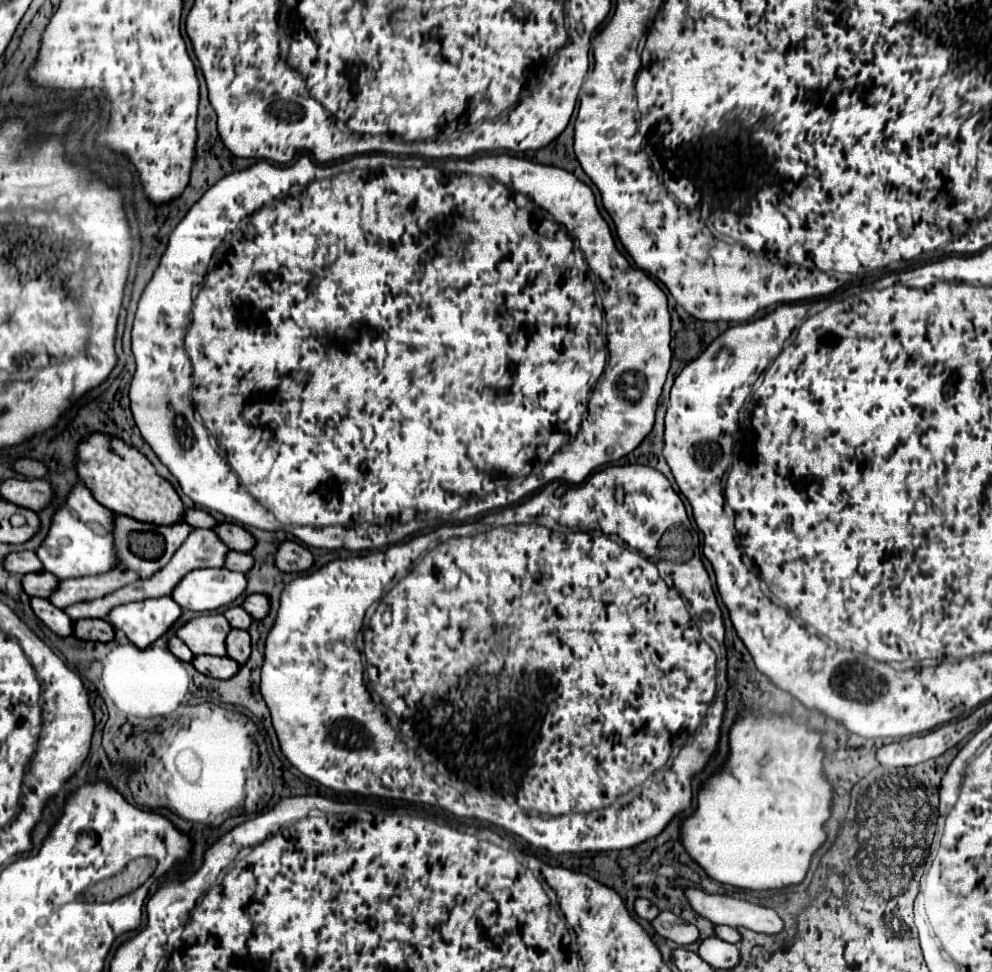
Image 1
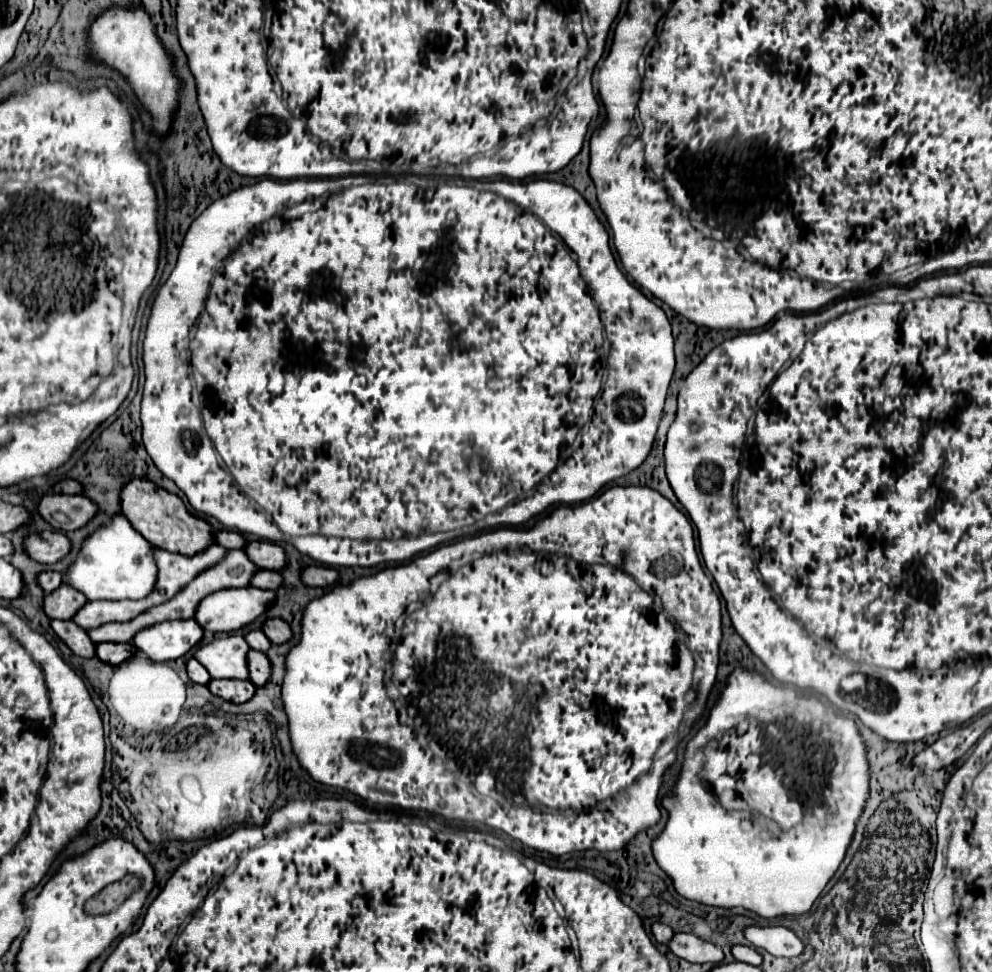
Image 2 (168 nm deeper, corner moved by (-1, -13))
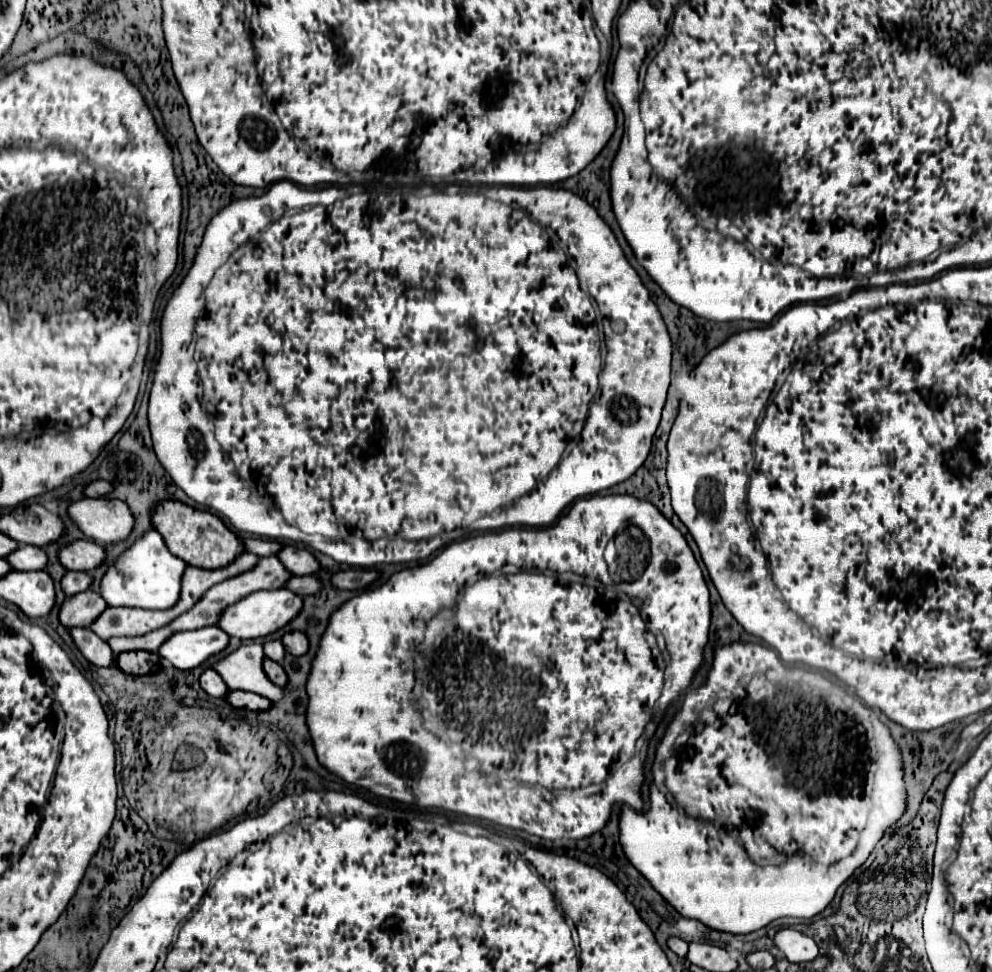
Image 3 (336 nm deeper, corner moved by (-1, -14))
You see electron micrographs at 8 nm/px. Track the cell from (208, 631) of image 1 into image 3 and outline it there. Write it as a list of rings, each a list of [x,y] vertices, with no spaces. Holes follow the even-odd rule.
[[[248,643],[240,645],[236,651],[220,657],[212,669],[224,679],[228,689],[240,689],[258,693],[270,701],[278,701],[282,697],[282,687],[270,683],[270,679],[262,671],[262,645]]]

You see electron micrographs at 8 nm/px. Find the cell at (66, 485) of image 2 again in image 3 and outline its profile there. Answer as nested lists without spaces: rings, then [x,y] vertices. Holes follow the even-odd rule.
[[[92,481],[84,487],[84,497],[102,497],[112,489],[108,481]]]

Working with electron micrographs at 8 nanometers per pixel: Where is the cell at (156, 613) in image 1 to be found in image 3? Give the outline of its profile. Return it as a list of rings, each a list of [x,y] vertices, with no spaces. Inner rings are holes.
[[[202,627],[198,631],[174,633],[158,647],[158,657],[168,659],[178,669],[194,669],[210,655],[228,645],[228,635],[218,627]]]

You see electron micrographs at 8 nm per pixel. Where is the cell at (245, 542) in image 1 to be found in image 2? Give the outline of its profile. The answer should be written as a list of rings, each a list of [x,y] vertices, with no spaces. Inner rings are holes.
[[[248,542],[246,546],[248,556],[258,564],[260,568],[266,570],[282,570],[282,566],[288,566],[288,556],[282,546],[272,544],[272,542]]]

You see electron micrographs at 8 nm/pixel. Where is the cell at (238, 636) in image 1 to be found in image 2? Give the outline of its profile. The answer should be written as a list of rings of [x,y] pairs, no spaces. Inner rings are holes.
[[[250,650],[248,654],[248,670],[250,670],[250,678],[256,686],[264,686],[270,676],[272,676],[272,664],[268,660],[268,656],[264,652],[256,652]]]

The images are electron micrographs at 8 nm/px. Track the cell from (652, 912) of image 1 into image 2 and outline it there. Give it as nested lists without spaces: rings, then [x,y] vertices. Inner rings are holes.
[[[658,922],[652,926],[652,934],[654,934],[654,938],[656,938],[660,944],[668,944],[668,942],[674,938],[674,930],[672,930],[670,926],[658,924]]]

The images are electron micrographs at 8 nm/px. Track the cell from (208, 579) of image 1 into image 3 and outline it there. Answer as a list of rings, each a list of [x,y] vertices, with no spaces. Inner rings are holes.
[[[274,589],[274,591],[254,591],[248,597],[240,599],[238,603],[232,603],[230,607],[224,609],[222,617],[218,619],[216,627],[220,627],[222,631],[226,631],[226,635],[230,637],[238,637],[238,639],[254,639],[254,637],[266,637],[274,631],[278,631],[280,627],[284,627],[290,619],[294,619],[298,615],[302,607],[302,597],[294,595],[288,589]]]

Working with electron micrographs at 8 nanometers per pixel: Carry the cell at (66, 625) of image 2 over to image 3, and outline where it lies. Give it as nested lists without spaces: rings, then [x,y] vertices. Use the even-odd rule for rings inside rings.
[[[70,629],[70,637],[74,639],[76,647],[80,649],[80,653],[94,665],[98,667],[110,667],[114,665],[114,653],[108,647],[108,643],[104,639],[100,639],[98,635],[94,635],[90,629]]]

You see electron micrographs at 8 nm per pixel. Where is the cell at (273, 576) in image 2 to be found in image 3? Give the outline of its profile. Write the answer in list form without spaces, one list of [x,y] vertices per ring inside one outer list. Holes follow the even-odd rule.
[[[306,575],[306,577],[290,577],[284,587],[294,591],[296,595],[312,595],[312,593],[320,591],[322,585],[314,575]]]

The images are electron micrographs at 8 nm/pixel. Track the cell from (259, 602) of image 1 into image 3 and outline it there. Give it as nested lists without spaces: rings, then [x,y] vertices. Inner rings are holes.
[[[298,631],[284,633],[282,635],[282,645],[292,655],[304,655],[308,651],[308,639],[306,639],[304,633],[298,633]]]

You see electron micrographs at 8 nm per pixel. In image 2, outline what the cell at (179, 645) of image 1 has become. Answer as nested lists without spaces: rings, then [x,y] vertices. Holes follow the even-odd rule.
[[[190,658],[190,660],[188,660],[188,676],[190,676],[190,680],[196,682],[196,684],[208,684],[208,682],[212,680],[210,674],[208,674],[208,670],[206,670],[196,658]]]

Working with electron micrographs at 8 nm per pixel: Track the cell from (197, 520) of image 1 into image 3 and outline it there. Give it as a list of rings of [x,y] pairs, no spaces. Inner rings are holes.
[[[254,537],[242,539],[242,543],[244,543],[244,549],[246,549],[246,551],[254,551],[254,555],[276,555],[276,551],[282,549],[282,545],[276,543],[276,541],[254,539]]]

